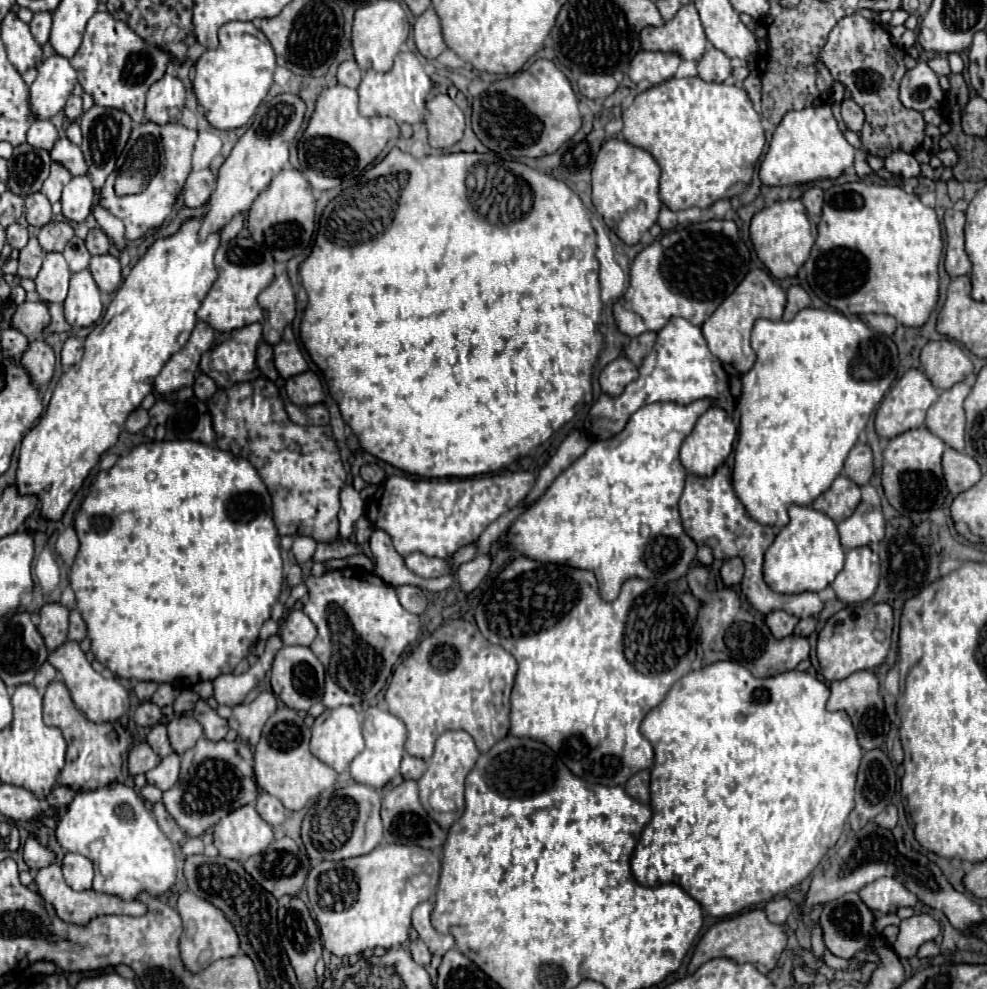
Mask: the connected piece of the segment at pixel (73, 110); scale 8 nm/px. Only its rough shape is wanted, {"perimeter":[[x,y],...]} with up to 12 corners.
{"perimeter":[[79,95],[67,99],[63,111],[71,121],[79,119],[81,101]]}

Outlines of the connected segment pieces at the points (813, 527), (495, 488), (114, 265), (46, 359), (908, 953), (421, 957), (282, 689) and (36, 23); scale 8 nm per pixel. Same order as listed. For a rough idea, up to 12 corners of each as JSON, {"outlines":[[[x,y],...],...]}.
{"outlines":[[[791,505],[765,553],[777,593],[825,589],[843,569],[835,523]],[[535,475],[389,477],[365,503],[399,555],[449,557]],[[113,255],[91,257],[91,271],[103,293],[117,291],[121,265]],[[43,339],[29,343],[21,365],[33,387],[53,377],[55,353]],[[927,913],[899,923],[893,949],[901,959],[915,957],[923,943],[939,935],[939,923]],[[421,939],[411,941],[411,955],[419,965],[429,965],[431,953]],[[283,647],[271,689],[307,711],[323,699],[325,669],[309,647]],[[35,13],[31,33],[43,47],[49,41],[51,13]]]}

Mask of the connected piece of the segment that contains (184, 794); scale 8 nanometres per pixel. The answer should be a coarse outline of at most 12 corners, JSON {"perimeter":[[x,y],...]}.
{"perimeter":[[209,741],[181,757],[163,805],[201,837],[255,803],[253,753]]}

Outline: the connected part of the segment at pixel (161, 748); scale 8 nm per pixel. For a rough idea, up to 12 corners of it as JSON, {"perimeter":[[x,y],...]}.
{"perimeter":[[163,723],[151,727],[147,741],[159,757],[173,749]]}

